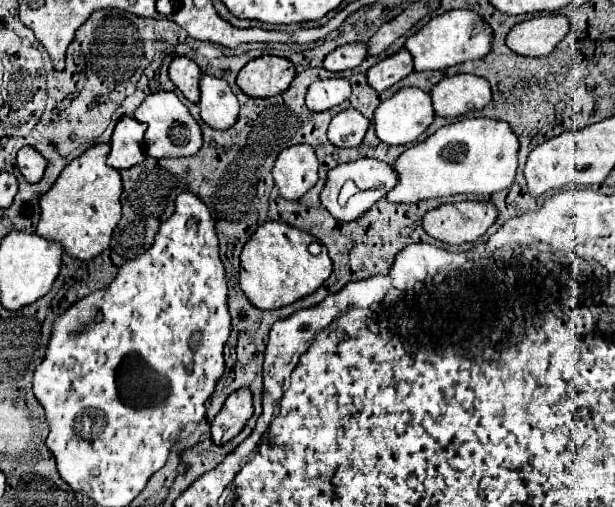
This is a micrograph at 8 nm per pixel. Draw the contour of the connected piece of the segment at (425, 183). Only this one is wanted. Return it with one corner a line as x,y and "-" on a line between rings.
465,118
439,128
427,140
405,150
397,162
399,182
387,194
389,202
419,202
451,194
493,194
513,184
517,172
519,140
507,122
491,118

